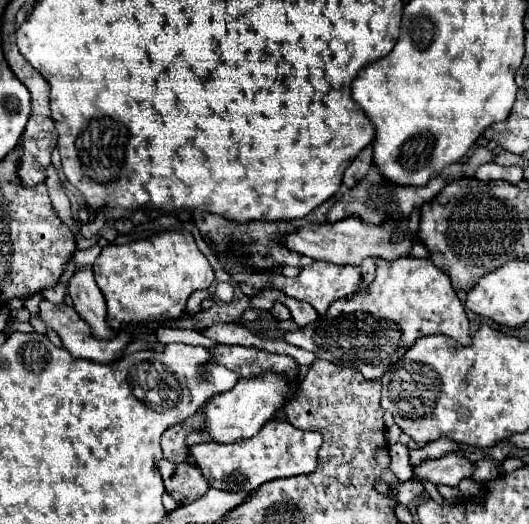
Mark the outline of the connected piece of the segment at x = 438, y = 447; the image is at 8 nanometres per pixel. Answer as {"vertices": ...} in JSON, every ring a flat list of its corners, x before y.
{"vertices":[[440,437,440,439,436,439,436,441,420,447,420,449,410,451,410,463,422,463,422,459,432,459,432,457,438,459,438,457,442,457,446,453,454,453,458,449,460,449,460,445,456,441]]}

